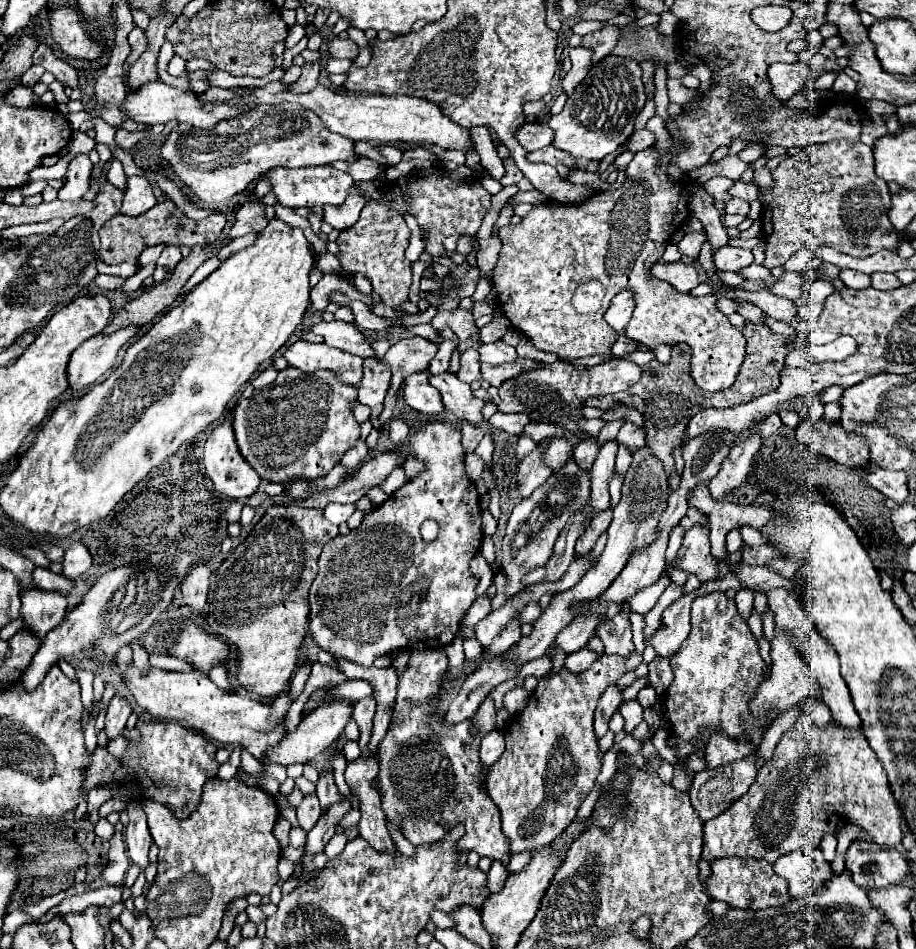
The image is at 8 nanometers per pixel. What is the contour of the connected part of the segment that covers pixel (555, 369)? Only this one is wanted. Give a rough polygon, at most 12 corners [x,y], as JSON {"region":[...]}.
{"region":[[629,360],[547,364],[499,388],[499,412],[523,412],[581,436],[581,400],[627,390]]}

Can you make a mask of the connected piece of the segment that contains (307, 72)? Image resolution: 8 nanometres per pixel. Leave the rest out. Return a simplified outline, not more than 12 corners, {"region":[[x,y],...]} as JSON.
{"region":[[305,62],[295,92],[315,88],[323,62]]}

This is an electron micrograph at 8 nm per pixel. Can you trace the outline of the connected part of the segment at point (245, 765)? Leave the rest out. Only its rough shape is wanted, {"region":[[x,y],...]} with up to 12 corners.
{"region":[[243,748],[241,769],[257,775],[263,766]]}

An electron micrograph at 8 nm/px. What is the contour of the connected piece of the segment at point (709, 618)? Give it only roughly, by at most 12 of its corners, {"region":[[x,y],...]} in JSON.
{"region":[[697,596],[665,692],[679,758],[749,740],[765,662],[735,602]]}

